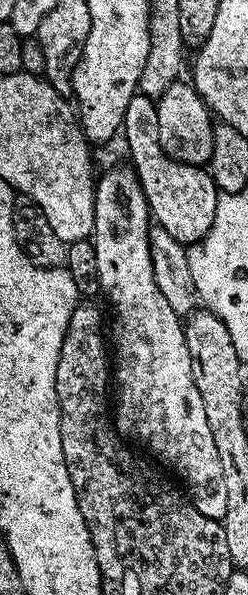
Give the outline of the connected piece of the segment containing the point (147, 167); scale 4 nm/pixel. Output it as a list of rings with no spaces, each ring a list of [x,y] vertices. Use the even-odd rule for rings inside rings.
[[[139,91],[133,96],[131,103],[127,103],[124,137],[129,157],[133,160],[131,168],[141,180],[152,220],[160,229],[167,231],[171,239],[183,246],[188,247],[205,238],[207,231],[211,231],[211,223],[215,223],[219,194],[217,184],[213,182],[208,168],[174,161],[163,151],[159,143],[159,111],[154,98],[146,97]]]

